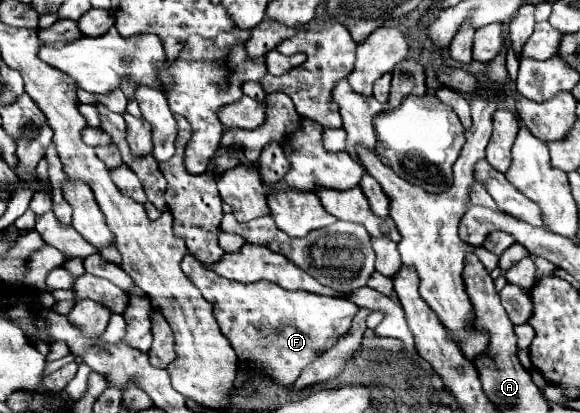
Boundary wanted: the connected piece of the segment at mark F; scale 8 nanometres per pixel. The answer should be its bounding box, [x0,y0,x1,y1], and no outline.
[181,254,357,386]

